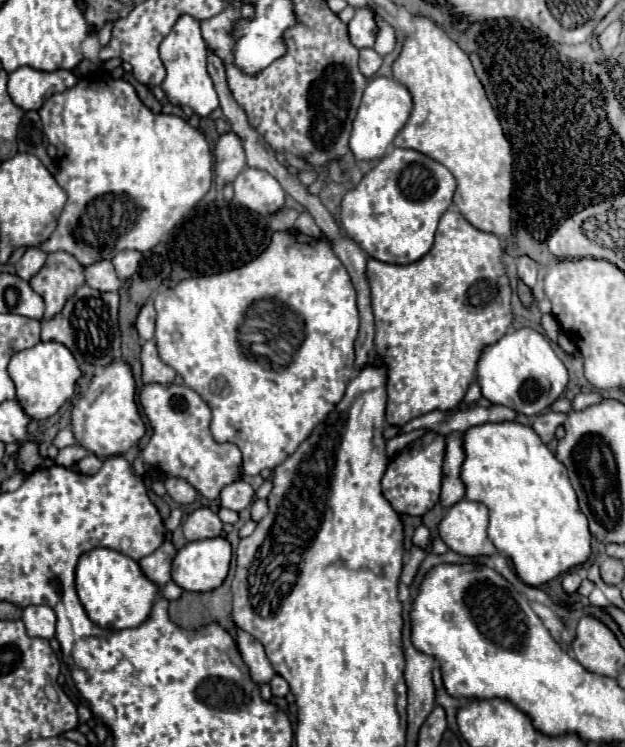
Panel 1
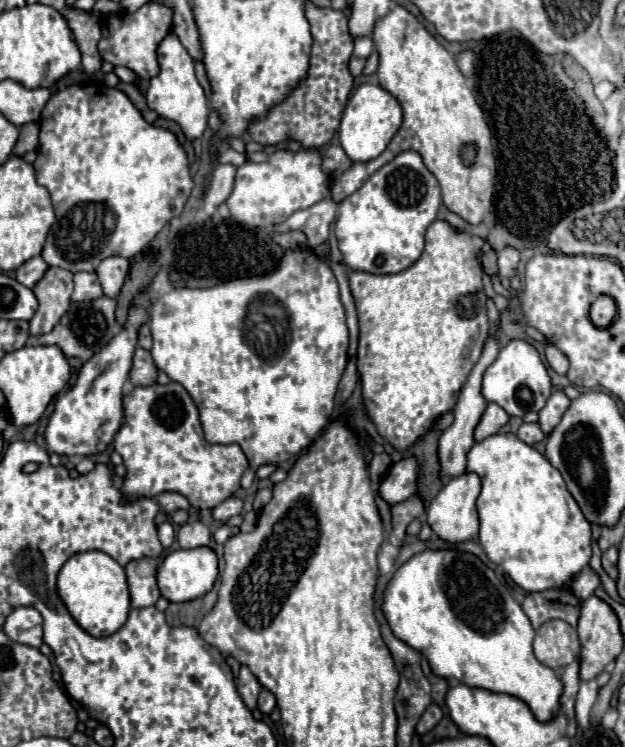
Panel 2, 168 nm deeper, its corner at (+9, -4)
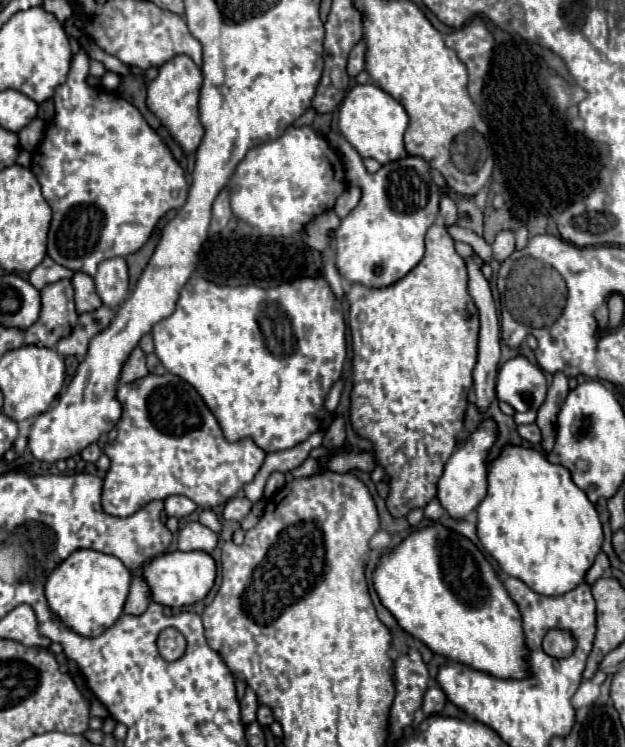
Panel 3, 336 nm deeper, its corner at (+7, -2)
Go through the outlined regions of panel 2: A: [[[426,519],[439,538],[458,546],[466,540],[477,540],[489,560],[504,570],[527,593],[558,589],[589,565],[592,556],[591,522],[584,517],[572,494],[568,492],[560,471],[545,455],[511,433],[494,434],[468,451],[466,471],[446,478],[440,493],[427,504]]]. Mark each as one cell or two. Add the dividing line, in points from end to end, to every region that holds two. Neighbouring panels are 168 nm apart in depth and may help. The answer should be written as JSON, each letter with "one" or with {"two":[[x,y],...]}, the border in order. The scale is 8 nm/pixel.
{"A":{"two":[[466,470],[472,471],[481,482],[480,491],[475,502],[478,516],[477,539]]}}

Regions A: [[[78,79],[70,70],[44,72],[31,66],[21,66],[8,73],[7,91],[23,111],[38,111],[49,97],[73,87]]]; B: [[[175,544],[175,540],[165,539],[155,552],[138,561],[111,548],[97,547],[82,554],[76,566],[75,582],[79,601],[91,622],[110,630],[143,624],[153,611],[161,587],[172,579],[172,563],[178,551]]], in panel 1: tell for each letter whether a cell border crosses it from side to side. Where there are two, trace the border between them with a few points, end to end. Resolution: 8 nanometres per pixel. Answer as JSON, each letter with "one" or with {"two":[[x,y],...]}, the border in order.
{"A":"one","B":{"two":[[138,561],[140,569],[160,587]]}}

